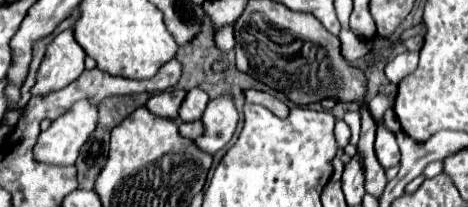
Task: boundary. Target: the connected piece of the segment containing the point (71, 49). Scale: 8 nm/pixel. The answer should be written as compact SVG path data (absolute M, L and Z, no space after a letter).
M72 28L60 32L46 48L32 96L48 94L50 90L60 90L74 82L84 72L84 58L86 52L76 42Z

